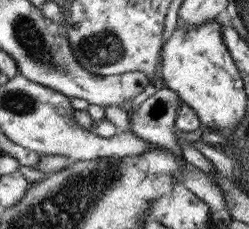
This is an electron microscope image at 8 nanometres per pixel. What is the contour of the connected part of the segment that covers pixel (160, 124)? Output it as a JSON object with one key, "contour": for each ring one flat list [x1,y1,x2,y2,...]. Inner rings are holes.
{"contour":[[163,86,146,97,129,115,131,133,148,145,176,150,177,138,172,130,180,102,176,92]]}

